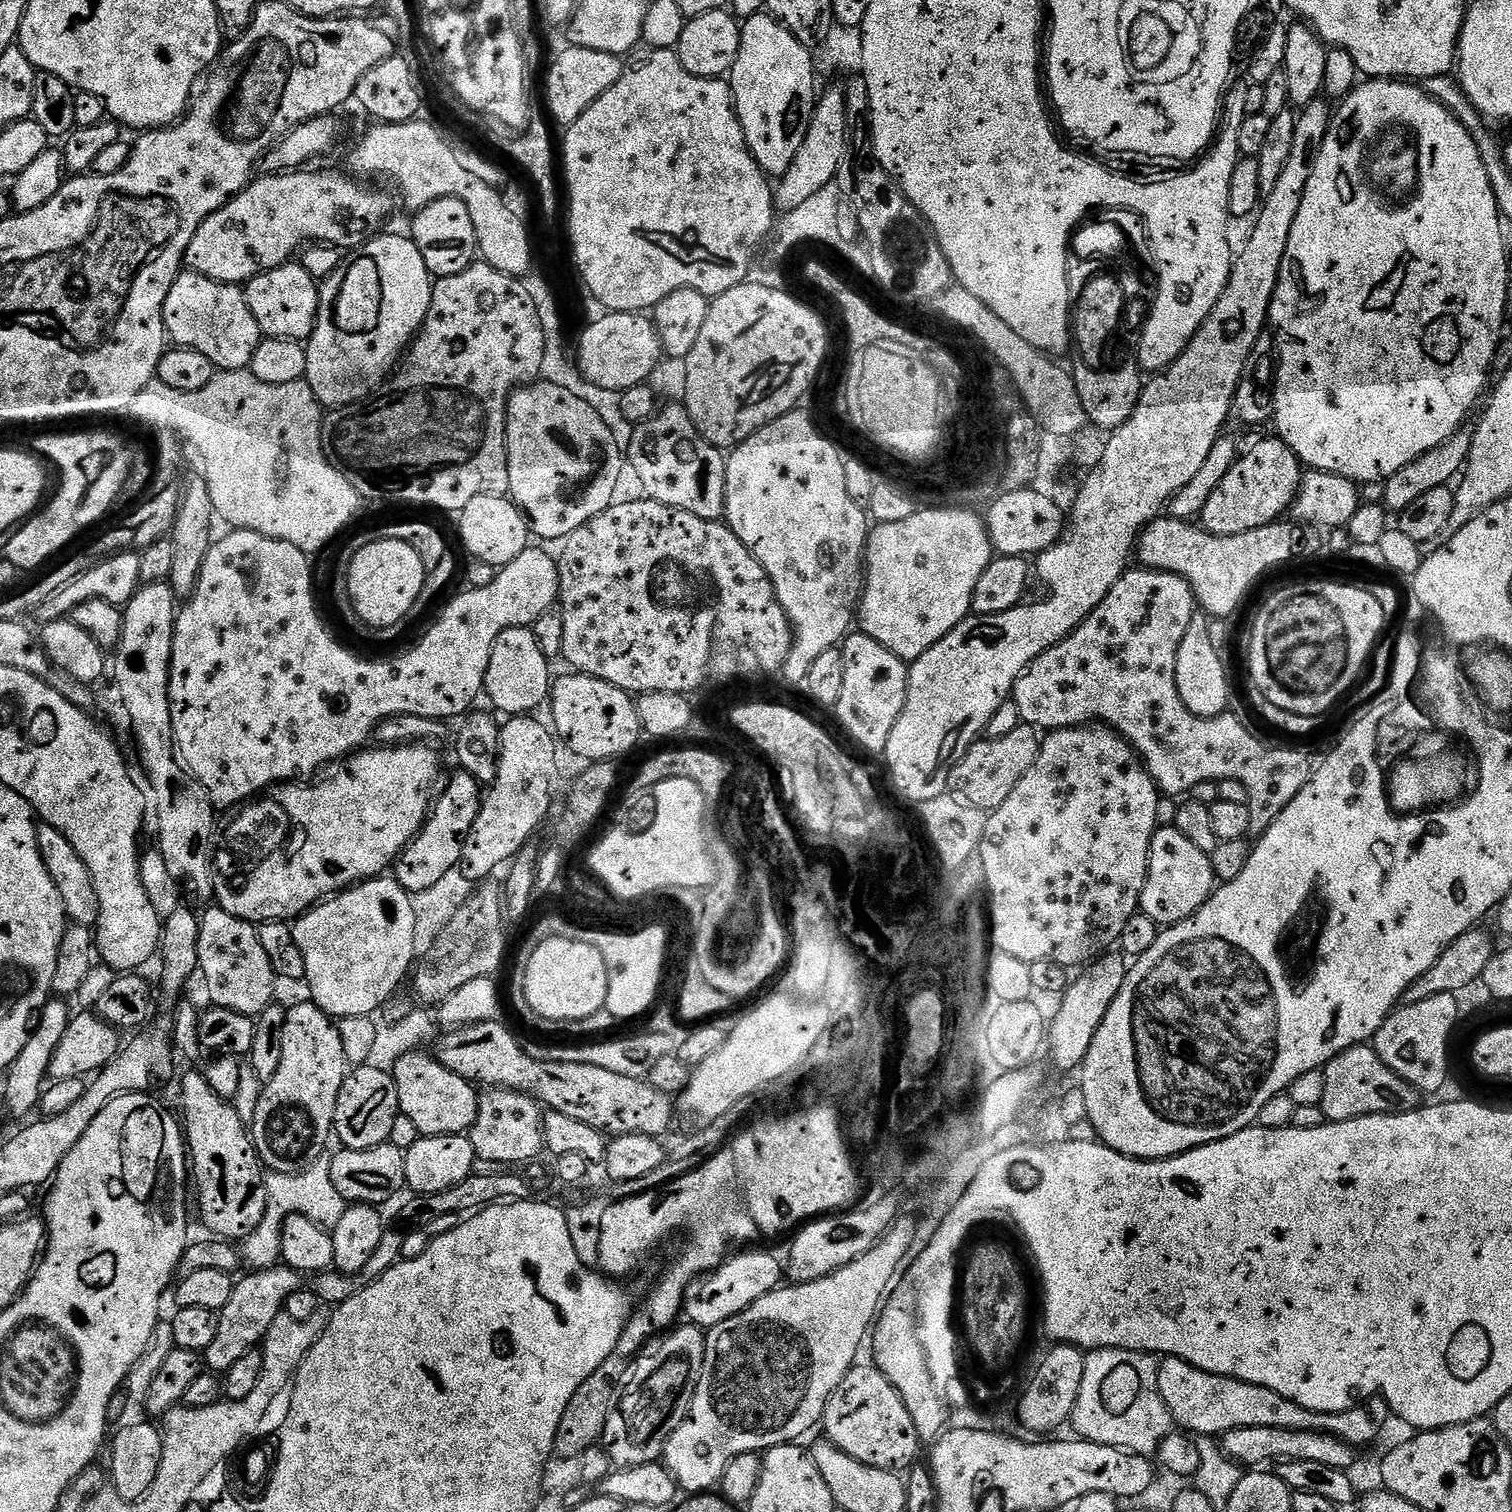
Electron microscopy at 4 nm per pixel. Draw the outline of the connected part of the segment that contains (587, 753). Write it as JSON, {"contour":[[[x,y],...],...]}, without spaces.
{"contour":[[[568,674],[550,688],[550,705],[552,704],[551,727],[561,741],[568,743],[568,748],[576,756],[581,756],[584,762],[597,760],[615,761],[616,756],[624,756],[642,737],[640,718],[636,709],[636,700],[627,692],[610,682],[602,682],[593,676],[583,674]]]}

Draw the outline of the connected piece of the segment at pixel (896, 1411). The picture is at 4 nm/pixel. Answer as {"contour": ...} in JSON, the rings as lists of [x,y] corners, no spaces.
{"contour":[[[853,1366],[846,1374],[846,1378],[842,1378],[842,1382],[836,1387],[834,1394],[830,1394],[822,1421],[823,1435],[834,1446],[838,1446],[838,1450],[850,1454],[850,1458],[858,1458],[858,1462],[866,1462],[866,1466],[884,1468],[888,1472],[897,1474],[903,1473],[903,1468],[908,1468],[915,1462],[916,1455],[919,1454],[920,1447],[922,1447],[920,1435],[914,1426],[914,1418],[910,1418],[910,1410],[906,1410],[898,1390],[882,1375],[879,1368],[875,1366],[860,1367]]]}

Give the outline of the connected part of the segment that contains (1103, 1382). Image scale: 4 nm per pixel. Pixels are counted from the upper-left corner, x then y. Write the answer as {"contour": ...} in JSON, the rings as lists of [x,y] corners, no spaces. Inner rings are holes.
{"contour":[[[1098,1348],[1084,1358],[1082,1390],[1072,1411],[1075,1435],[1102,1446],[1155,1457],[1158,1446],[1174,1431],[1174,1421],[1158,1390],[1158,1360],[1147,1352]]]}

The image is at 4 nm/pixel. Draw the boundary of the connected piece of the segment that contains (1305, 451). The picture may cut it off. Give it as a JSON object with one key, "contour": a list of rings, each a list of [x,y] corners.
{"contour":[[[1368,78],[1357,83],[1355,90],[1339,101],[1332,117],[1332,125],[1326,134],[1326,142],[1322,142],[1320,152],[1316,156],[1315,162],[1312,163],[1310,182],[1306,182],[1306,194],[1302,198],[1302,206],[1298,206],[1298,218],[1294,218],[1294,226],[1290,229],[1290,242],[1286,242],[1286,254],[1282,258],[1278,282],[1268,311],[1268,324],[1274,333],[1278,357],[1274,385],[1276,394],[1275,435],[1284,440],[1286,446],[1290,446],[1290,450],[1294,450],[1294,454],[1300,459],[1301,465],[1318,472],[1338,474],[1342,478],[1354,481],[1358,486],[1366,483],[1386,482],[1391,476],[1398,474],[1398,470],[1402,470],[1402,466],[1410,466],[1410,462],[1414,462],[1414,458],[1442,446],[1442,442],[1446,442],[1458,429],[1465,427],[1467,420],[1464,419],[1472,411],[1474,411],[1473,413],[1477,411],[1476,403],[1479,402],[1480,395],[1482,395],[1482,400],[1486,389],[1489,387],[1488,375],[1494,372],[1493,365],[1496,362],[1496,351],[1500,348],[1502,333],[1505,331],[1503,328],[1504,323],[1506,323],[1504,314],[1506,310],[1506,282],[1510,279],[1510,272],[1508,272],[1508,248],[1504,245],[1503,226],[1505,227],[1502,223],[1500,208],[1496,204],[1494,190],[1490,190],[1490,178],[1486,178],[1486,166],[1482,166],[1482,158],[1478,154],[1478,146],[1474,142],[1474,138],[1469,134],[1468,128],[1462,126],[1458,122],[1458,118],[1454,118],[1450,109],[1442,106],[1435,98],[1428,95],[1423,87],[1412,82],[1405,82],[1400,78]]]}

